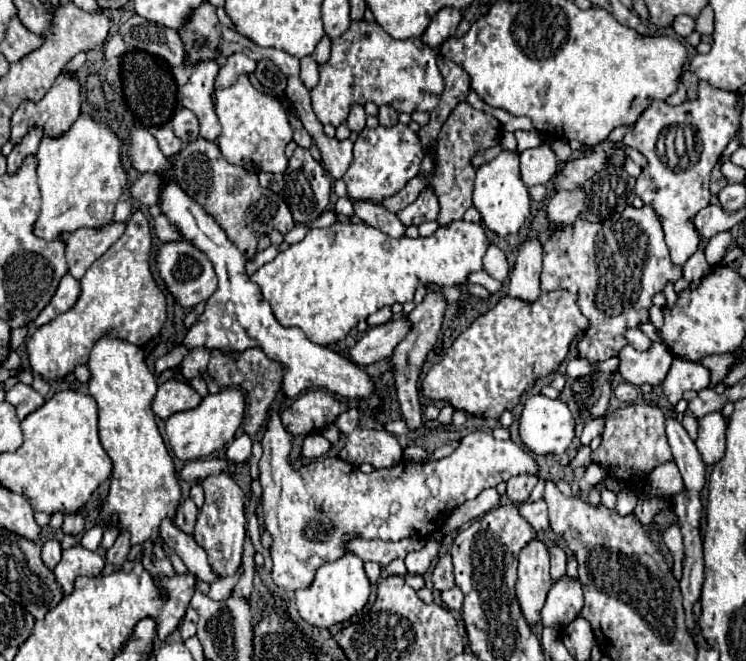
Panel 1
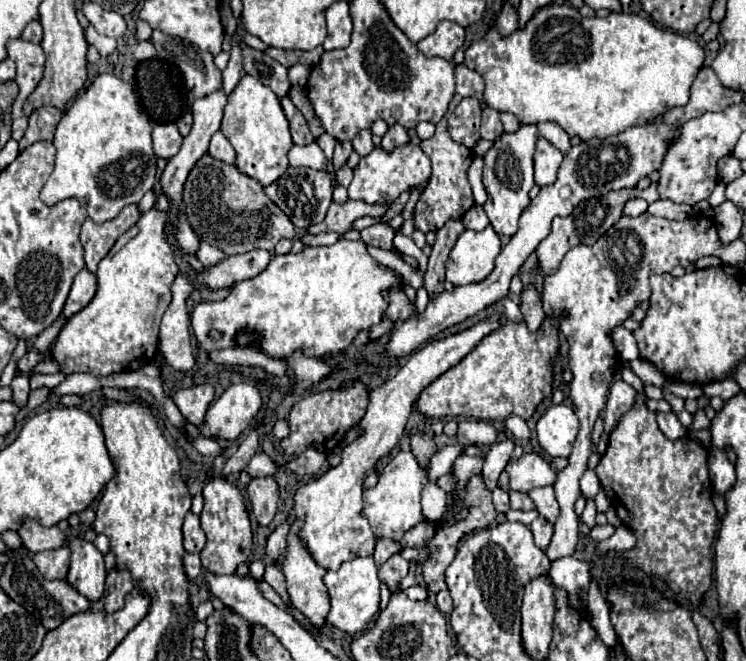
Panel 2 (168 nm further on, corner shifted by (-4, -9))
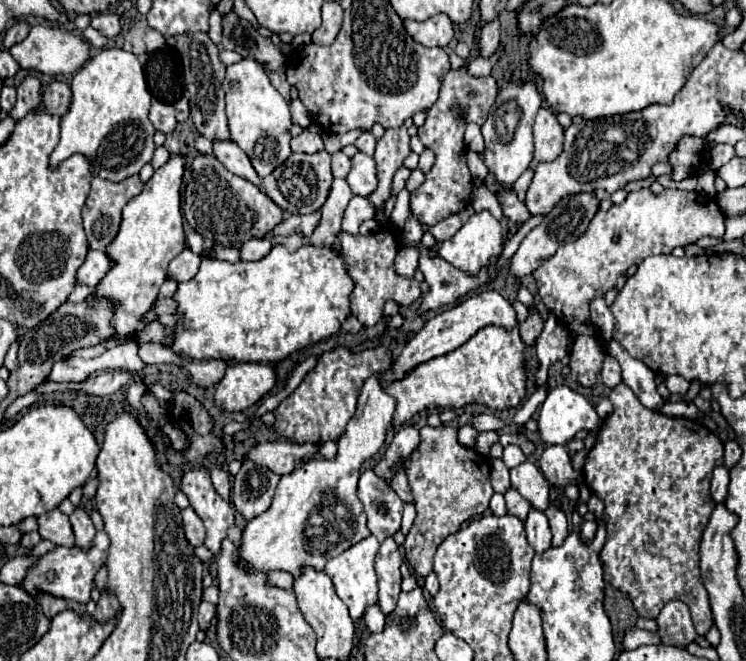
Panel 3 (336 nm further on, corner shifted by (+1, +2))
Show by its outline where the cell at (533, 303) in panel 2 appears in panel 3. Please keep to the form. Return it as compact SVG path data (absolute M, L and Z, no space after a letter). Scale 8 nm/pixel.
M530 307L530 317L520 325L520 337L522 337L522 341L524 341L528 347L532 347L532 345L536 343L538 335L542 333L542 327L544 327L542 317Z

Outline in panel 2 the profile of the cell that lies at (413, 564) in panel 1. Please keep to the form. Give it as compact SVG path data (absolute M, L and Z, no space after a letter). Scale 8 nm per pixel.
M395 554L395 556L391 556L391 558L379 568L379 578L389 586L391 592L395 592L395 590L399 590L399 588L395 588L395 586L399 586L401 578L405 578L407 572L409 572L409 562L407 562L401 554Z

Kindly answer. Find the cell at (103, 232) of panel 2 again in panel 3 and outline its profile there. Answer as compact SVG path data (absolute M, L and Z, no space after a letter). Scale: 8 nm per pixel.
M100 177L92 179L92 191L90 191L90 195L86 199L86 205L84 205L84 211L82 211L84 229L86 229L86 235L88 235L90 249L102 249L104 251L112 243L112 239L116 237L116 233L120 229L124 205L132 197L136 197L140 191L142 191L140 177L126 177L126 181L120 181L120 183L102 181Z

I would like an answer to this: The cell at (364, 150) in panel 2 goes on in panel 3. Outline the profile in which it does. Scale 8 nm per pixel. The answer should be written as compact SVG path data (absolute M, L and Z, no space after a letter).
M364 131L364 133L356 139L356 143L354 143L354 145L358 147L358 151L362 151L362 153L366 153L366 155L374 155L376 139L374 139L374 135L372 135L370 131Z

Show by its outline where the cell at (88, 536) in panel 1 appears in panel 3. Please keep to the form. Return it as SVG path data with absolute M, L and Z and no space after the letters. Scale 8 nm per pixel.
M98 531L94 535L94 541L92 541L90 549L60 547L58 545L52 551L44 553L42 557L36 559L36 563L26 571L26 577L22 579L20 587L30 595L34 595L34 593L50 593L52 597L66 597L66 599L74 599L78 603L88 603L92 583L94 583L94 575L106 563L108 545L110 545L110 541L108 541L104 531Z

